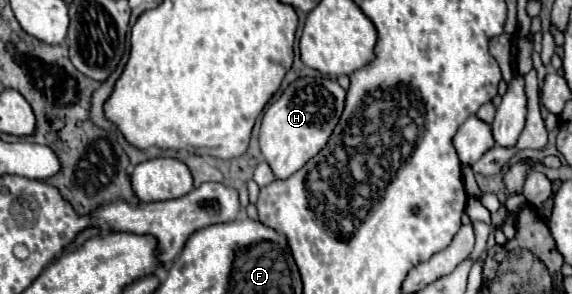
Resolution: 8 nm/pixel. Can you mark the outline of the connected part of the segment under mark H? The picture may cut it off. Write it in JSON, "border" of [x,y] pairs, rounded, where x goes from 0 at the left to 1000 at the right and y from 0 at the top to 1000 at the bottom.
{"border":[[[521,265],[465,367],[455,429],[455,510],[486,612],[517,592],[524,565],[573,490],[573,469],[601,374],[601,333],[605,306],[584,265]]]}

